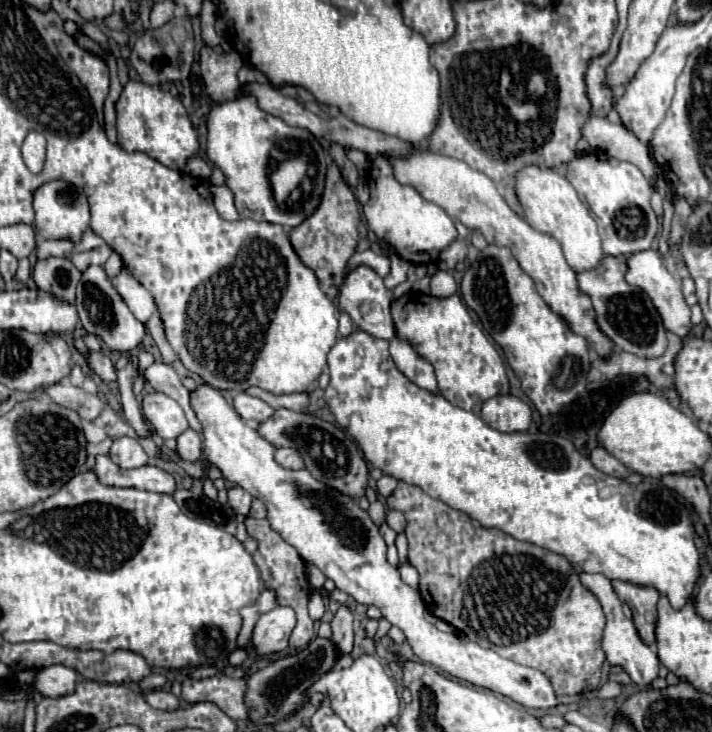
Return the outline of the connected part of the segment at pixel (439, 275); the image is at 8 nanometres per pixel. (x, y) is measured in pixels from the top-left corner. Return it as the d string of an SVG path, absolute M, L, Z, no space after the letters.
M436 271L430 279L430 293L434 297L450 297L458 291L456 279L448 271Z

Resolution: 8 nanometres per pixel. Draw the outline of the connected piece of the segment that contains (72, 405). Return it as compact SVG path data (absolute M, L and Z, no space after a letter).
M48 385L48 387L42 387L40 391L46 393L48 397L52 397L54 403L80 413L80 417L84 421L94 421L104 407L104 403L98 399L96 393L88 393L86 389L80 389L80 387Z

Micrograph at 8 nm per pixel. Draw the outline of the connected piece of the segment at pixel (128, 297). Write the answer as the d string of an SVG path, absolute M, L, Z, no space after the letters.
M122 269L122 273L112 279L112 285L118 289L118 293L126 301L134 317L140 319L142 323L156 311L156 303L152 295L126 269Z

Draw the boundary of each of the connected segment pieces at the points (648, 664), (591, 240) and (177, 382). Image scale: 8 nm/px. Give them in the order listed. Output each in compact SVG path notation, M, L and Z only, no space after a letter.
M580 573L580 583L584 587L588 587L598 597L598 601L604 607L604 613L606 613L606 629L604 629L604 637L602 637L602 651L606 653L606 661L610 665L622 667L636 685L652 685L654 679L658 677L658 669L660 669L658 655L656 655L656 651L652 647L648 647L648 645L644 645L640 641L634 623L624 617L622 605L620 605L620 599L618 599L618 595L616 595L616 591L612 587L612 581L608 577L604 577L604 575Z
M528 165L528 167L520 169L518 173L514 173L514 191L524 209L526 223L530 227L534 227L536 231L554 237L562 245L566 263L574 271L594 269L596 265L600 265L604 253L602 253L596 221L588 215L588 209L578 199L574 187L570 185L570 181L564 175L560 175L558 171L548 169L548 167Z
M154 363L150 367L146 367L144 371L140 371L140 375L160 393L166 393L168 397L172 397L174 401L180 403L180 407L184 409L186 413L186 419L190 423L190 427L200 433L200 423L190 407L190 395L188 395L188 389L182 385L182 379L178 377L178 373L174 371L172 365L168 363Z

